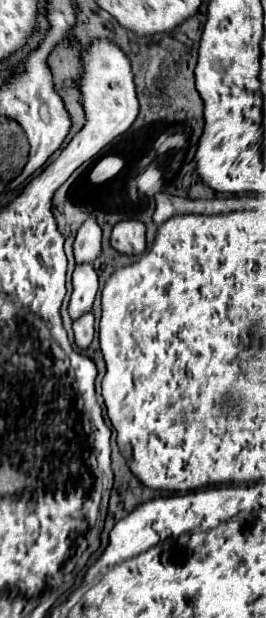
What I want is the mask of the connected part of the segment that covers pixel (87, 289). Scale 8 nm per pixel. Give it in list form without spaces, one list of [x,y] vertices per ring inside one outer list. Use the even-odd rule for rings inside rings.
[[[76,265],[72,283],[74,283],[74,291],[70,297],[68,313],[70,313],[70,319],[76,321],[78,317],[92,311],[92,303],[98,291],[98,275],[92,265]]]

